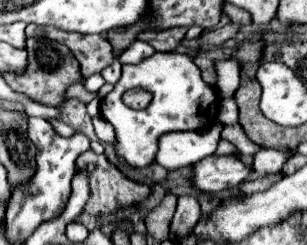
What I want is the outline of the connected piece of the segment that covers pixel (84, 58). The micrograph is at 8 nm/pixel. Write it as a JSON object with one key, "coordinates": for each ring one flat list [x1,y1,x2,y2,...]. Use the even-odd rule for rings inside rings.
{"coordinates":[[48,26,42,30,42,34,46,34,48,38,54,38,62,44,66,44,70,48,70,52,74,54,74,58,80,62,80,72,86,78,90,78,92,74,102,72,110,62,112,62,112,54,110,54,110,44,106,44,104,36,80,36,76,32,64,32,53,26]]}

